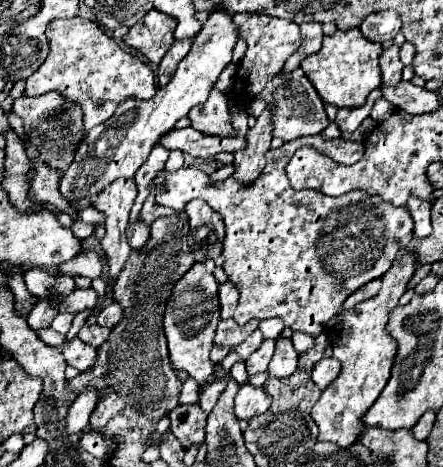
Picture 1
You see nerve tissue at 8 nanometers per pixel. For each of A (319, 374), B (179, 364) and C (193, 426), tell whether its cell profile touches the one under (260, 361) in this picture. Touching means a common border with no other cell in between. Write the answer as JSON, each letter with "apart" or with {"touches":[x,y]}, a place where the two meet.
{"A":"apart","B":"apart","C":"apart"}

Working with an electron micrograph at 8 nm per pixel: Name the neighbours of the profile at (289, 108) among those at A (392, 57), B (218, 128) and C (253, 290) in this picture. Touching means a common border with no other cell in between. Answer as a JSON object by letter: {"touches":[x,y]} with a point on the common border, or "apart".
{"A":"apart","B":"apart","C":{"touches":[302,137]}}

